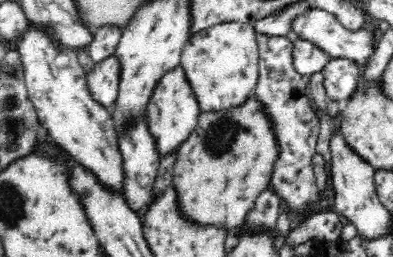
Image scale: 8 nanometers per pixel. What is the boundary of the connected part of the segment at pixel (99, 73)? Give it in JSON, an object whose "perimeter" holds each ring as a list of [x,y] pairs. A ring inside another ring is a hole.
{"perimeter":[[[115,52],[97,61],[87,72],[88,87],[92,98],[107,107],[113,107],[119,93],[122,62]]]}

